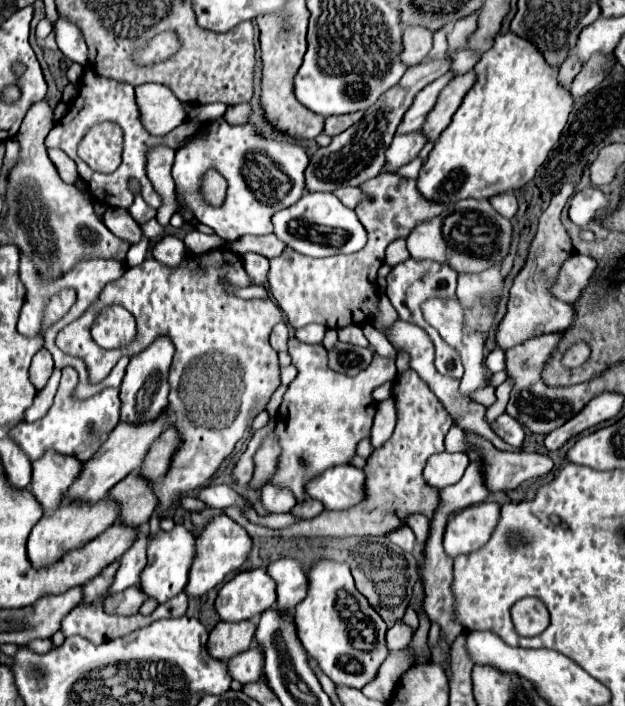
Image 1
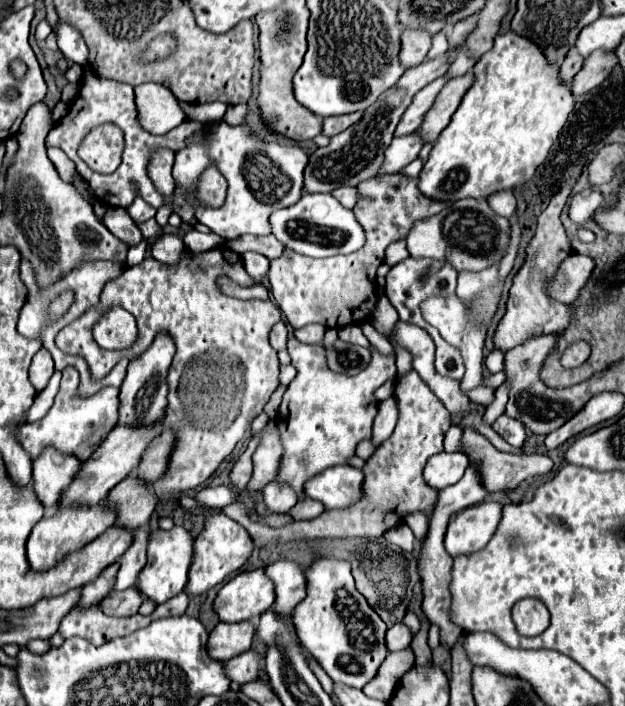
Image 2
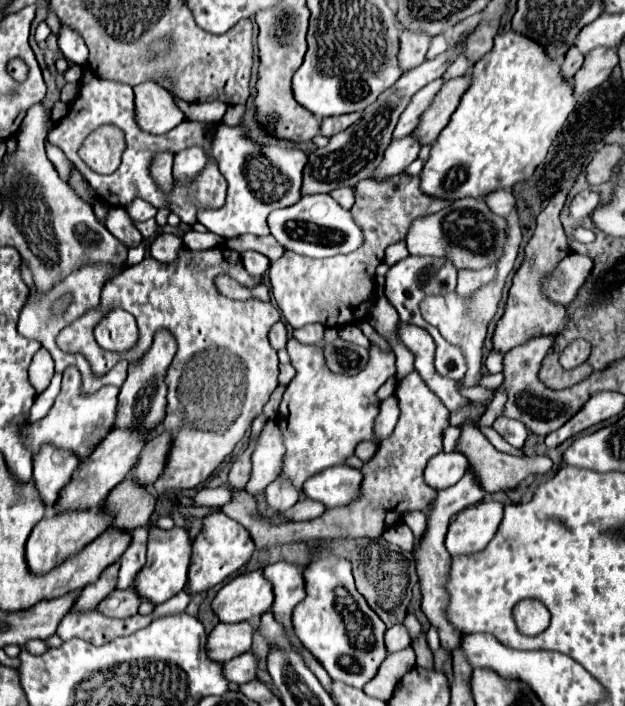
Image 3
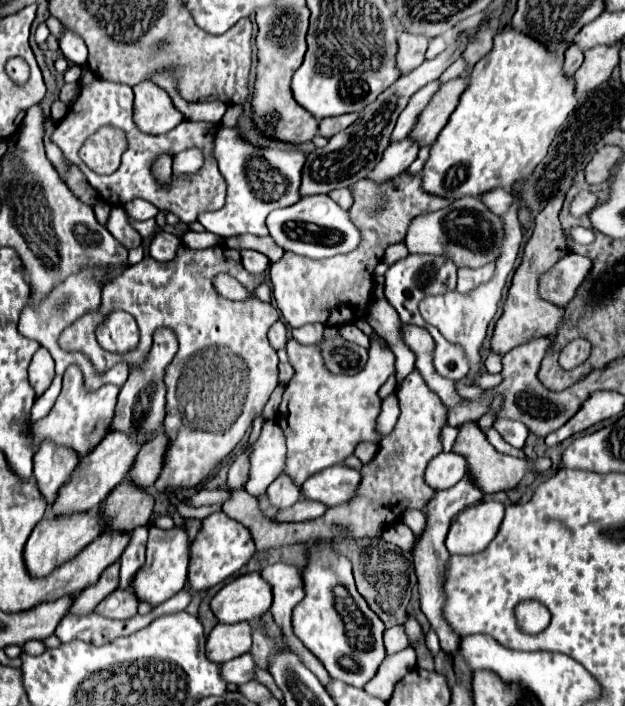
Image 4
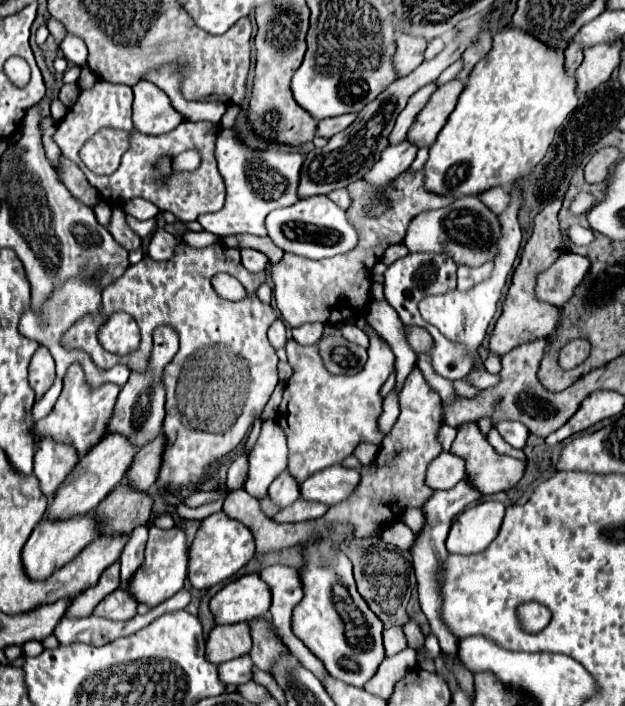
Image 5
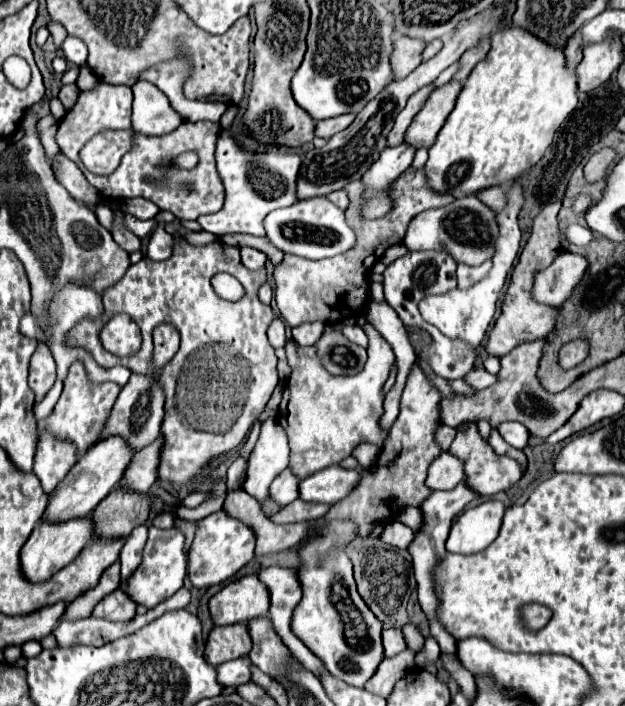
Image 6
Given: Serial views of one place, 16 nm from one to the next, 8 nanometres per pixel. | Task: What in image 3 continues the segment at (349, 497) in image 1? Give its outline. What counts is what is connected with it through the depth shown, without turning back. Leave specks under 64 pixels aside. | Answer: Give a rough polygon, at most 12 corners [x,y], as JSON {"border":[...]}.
{"border":[[332,466],[304,482],[326,508],[350,504],[362,474]]}

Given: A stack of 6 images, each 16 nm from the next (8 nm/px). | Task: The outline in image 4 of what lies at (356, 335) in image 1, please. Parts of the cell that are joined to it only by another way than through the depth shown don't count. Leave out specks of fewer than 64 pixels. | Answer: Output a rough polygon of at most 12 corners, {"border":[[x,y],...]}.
{"border":[[344,324],[340,328],[348,342],[370,346],[368,338],[356,324]]}

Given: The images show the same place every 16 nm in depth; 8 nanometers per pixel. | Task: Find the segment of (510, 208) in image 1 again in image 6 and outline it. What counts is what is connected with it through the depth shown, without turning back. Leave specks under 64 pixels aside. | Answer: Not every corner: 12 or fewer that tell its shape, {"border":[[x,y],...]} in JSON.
{"border":[[490,186],[476,192],[476,198],[498,212],[504,208],[504,190]]}

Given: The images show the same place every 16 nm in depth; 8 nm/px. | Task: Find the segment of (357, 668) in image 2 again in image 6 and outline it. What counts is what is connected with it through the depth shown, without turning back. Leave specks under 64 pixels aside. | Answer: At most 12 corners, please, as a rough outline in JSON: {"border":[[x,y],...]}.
{"border":[[352,520],[300,544],[292,632],[332,676],[364,686],[382,624],[356,592]]}

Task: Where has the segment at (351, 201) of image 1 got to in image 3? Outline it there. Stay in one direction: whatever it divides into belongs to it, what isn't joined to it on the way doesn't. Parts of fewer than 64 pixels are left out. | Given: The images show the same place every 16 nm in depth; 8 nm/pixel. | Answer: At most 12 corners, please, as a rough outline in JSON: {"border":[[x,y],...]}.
{"border":[[338,188],[330,194],[342,208],[352,208],[352,188]]}

